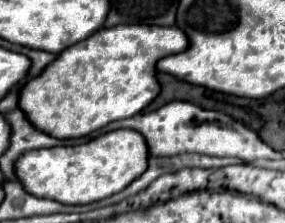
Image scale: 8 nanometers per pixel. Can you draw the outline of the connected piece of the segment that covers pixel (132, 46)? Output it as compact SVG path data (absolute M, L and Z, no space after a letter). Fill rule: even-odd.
M116 25L64 49L44 73L22 89L20 107L44 133L58 139L86 137L112 121L134 117L160 93L156 63L166 55L182 53L188 35L180 27Z

